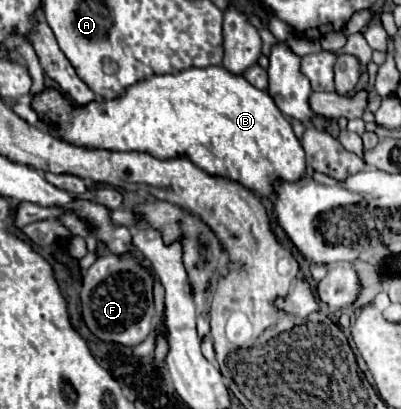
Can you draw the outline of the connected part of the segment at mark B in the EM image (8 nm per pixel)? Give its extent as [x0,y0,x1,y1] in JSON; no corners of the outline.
[30,65,306,197]

